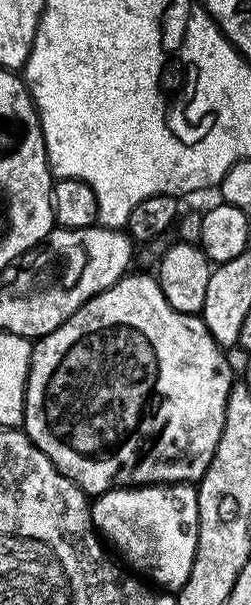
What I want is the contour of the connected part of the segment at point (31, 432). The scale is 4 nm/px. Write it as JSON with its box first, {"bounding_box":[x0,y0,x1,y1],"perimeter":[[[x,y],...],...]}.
{"bounding_box":[23,274,235,497],"perimeter":[[[126,274],[107,290],[95,294],[59,330],[51,330],[42,340],[33,344],[29,381],[23,393],[23,431],[33,445],[60,470],[68,480],[75,482],[90,497],[102,496],[113,488],[140,488],[146,484],[193,484],[200,482],[211,458],[215,446],[219,446],[219,434],[223,434],[223,418],[227,414],[227,394],[235,382],[235,376],[229,369],[226,353],[211,338],[205,321],[192,312],[180,312],[163,298],[163,290],[157,285],[156,275],[133,276]]]}

